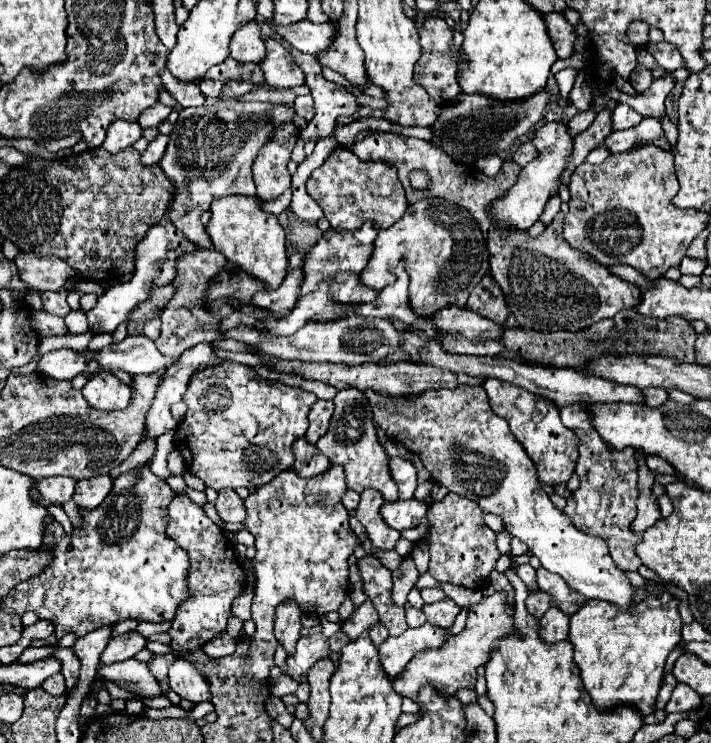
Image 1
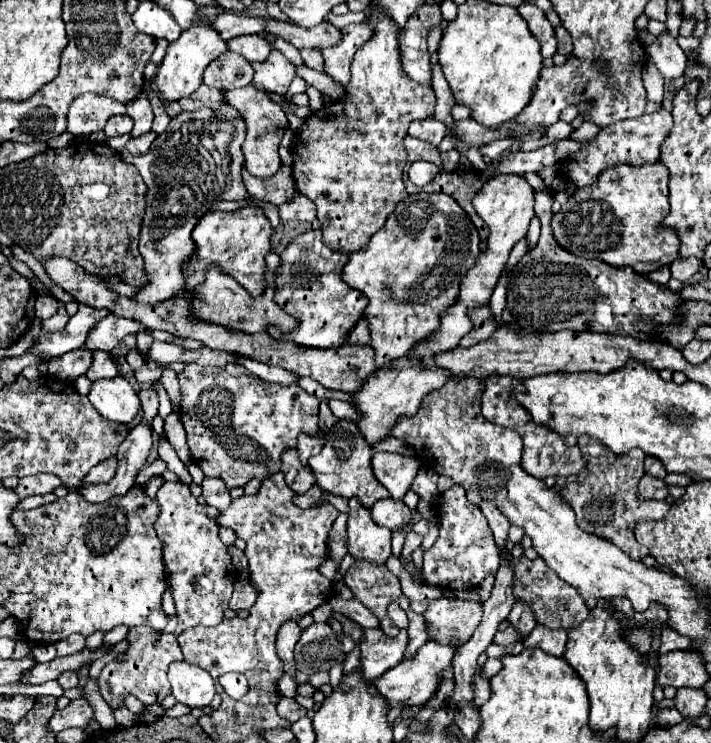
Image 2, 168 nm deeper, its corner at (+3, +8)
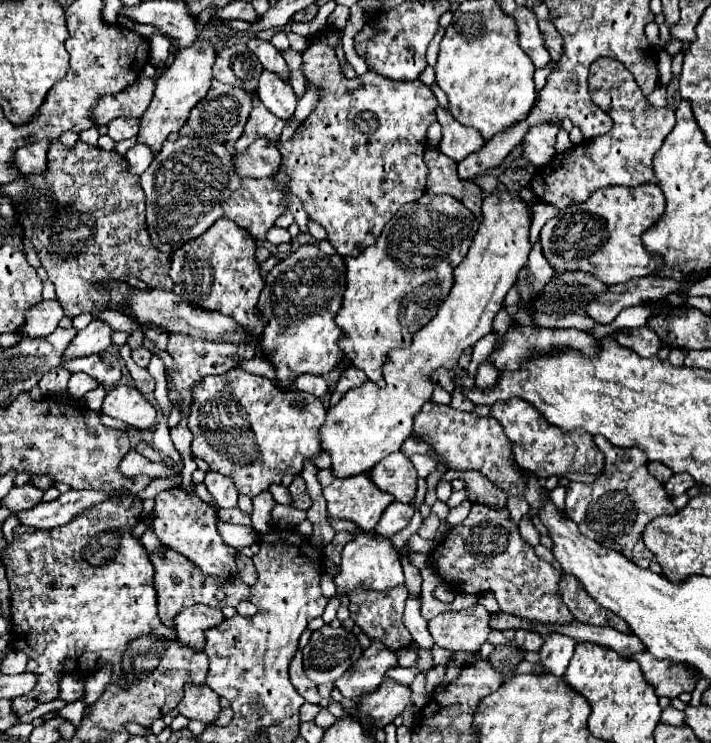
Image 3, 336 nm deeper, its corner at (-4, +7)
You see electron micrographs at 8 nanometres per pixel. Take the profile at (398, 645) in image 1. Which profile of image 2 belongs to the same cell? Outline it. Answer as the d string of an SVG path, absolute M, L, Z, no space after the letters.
M379 628L377 630L365 630L363 644L361 644L361 666L363 676L367 680L379 678L383 672L393 668L405 658L405 650L409 644L407 630L399 630L395 638L385 636Z

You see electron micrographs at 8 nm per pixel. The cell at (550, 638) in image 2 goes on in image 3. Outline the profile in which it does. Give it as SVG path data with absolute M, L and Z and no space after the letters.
M544 637L544 645L540 649L540 663L556 677L562 677L570 659L574 655L574 641L570 637Z

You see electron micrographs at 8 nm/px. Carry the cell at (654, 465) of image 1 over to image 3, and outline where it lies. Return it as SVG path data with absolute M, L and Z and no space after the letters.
M650 463L648 469L650 469L650 473L652 473L660 483L666 483L666 481L672 477L672 471L670 471L666 465L662 465L662 463Z

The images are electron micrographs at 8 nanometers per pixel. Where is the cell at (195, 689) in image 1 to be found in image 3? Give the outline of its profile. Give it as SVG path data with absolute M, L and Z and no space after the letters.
M186 685L184 699L178 703L178 713L208 725L220 715L220 697L208 685Z

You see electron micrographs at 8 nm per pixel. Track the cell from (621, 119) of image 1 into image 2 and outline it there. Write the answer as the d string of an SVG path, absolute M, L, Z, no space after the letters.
M583 122L573 134L571 134L571 138L575 138L575 140L589 140L591 136L597 136L601 132L601 126L597 128L593 122Z

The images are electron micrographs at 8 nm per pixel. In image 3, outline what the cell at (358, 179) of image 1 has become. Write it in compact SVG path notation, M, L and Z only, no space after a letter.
M312 43L302 53L302 73L306 77L306 87L314 85L318 89L320 101L306 121L302 121L286 143L278 141L276 147L282 155L280 169L288 175L288 185L276 183L274 177L258 181L242 181L228 201L222 203L224 215L232 219L238 227L248 231L256 241L266 241L266 233L274 227L276 219L286 211L288 195L302 201L308 219L320 223L338 255L354 257L362 249L374 245L384 225L398 213L404 203L418 201L426 193L428 167L424 163L424 151L428 149L428 127L436 121L436 105L432 91L417 79L412 81L390 81L374 71L364 73L352 81L342 81L339 61L335 50L322 43Z

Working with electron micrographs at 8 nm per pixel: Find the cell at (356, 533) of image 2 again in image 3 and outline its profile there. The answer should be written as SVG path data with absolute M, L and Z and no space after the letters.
M356 533L354 541L350 541L342 551L340 571L334 577L338 595L348 595L356 589L374 589L374 591L386 591L390 587L398 587L404 583L404 573L400 565L400 557L394 549L390 549L390 539L384 537L370 537L366 533Z

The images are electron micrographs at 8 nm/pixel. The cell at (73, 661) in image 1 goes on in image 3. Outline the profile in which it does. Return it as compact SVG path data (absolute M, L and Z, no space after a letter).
M64 677L60 683L58 699L66 701L66 703L74 703L82 697L82 693L84 693L84 681L78 681L76 677Z

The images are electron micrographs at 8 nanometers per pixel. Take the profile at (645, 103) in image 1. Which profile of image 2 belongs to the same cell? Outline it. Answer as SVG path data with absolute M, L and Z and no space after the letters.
M663 32L661 36L657 36L657 40L647 48L647 54L651 56L653 64L657 66L659 74L665 80L683 76L685 66L687 66L687 56L679 48L677 40L671 38L671 36L667 36L667 32Z

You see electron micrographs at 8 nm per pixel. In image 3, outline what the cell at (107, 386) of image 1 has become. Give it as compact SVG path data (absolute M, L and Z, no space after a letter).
M118 385L108 391L102 413L120 419L136 431L152 431L156 427L154 405L138 389L128 385Z

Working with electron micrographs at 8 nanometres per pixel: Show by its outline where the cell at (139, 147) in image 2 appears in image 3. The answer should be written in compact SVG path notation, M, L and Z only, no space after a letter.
M134 145L132 149L128 149L124 159L128 163L128 171L134 175L142 175L148 169L148 165L152 163L152 157L146 145Z

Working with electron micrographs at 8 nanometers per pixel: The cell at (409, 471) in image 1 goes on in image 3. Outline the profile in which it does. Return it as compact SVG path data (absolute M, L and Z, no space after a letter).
M392 453L384 457L368 471L368 477L378 489L394 495L400 503L412 503L416 495L418 477L414 473L414 465L410 465L404 453Z

